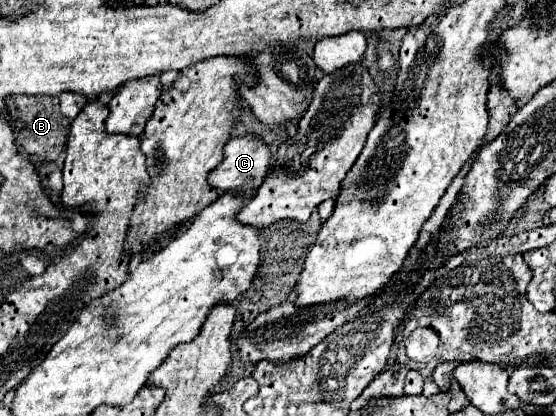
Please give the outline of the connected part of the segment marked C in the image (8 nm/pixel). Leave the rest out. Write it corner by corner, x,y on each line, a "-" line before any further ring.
246,134
242,138
232,138
226,146
224,146
224,162
210,172
210,178
208,178
208,184
218,188
220,192
240,192
240,194
246,194
250,196
252,190
256,190
268,170
270,170
270,148
264,144
262,138
258,138
256,134

